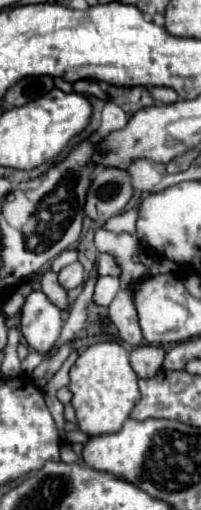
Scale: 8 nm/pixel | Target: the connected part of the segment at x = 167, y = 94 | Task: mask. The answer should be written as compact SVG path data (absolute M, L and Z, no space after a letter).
M153 87L149 93L151 93L151 97L153 97L157 103L173 103L173 101L179 99L177 93L175 93L173 89L169 89L169 87Z

